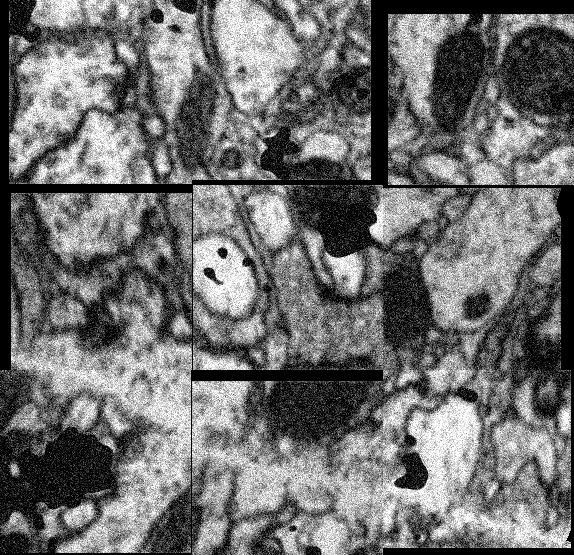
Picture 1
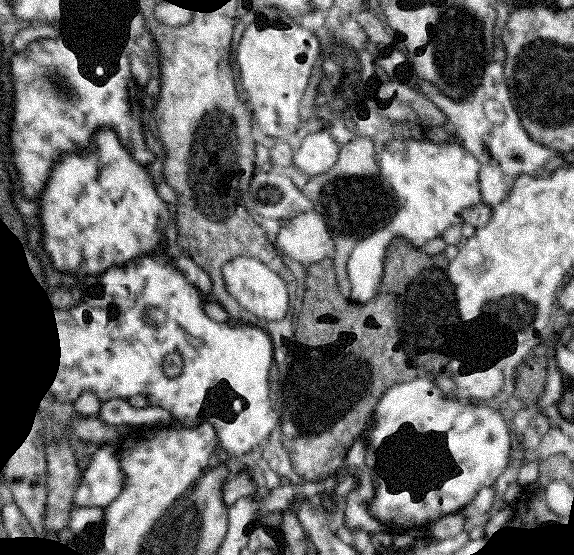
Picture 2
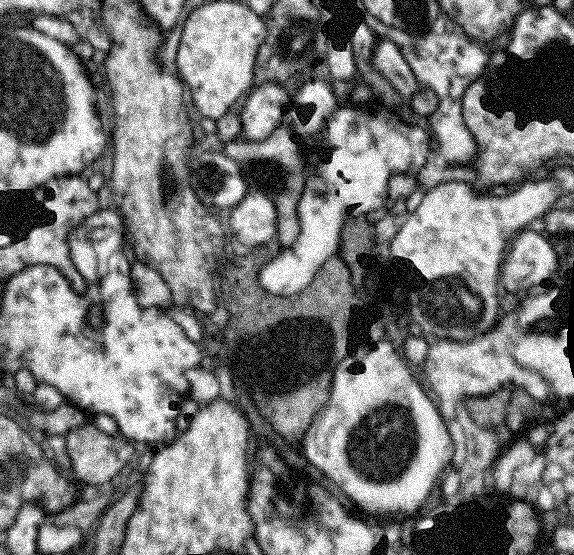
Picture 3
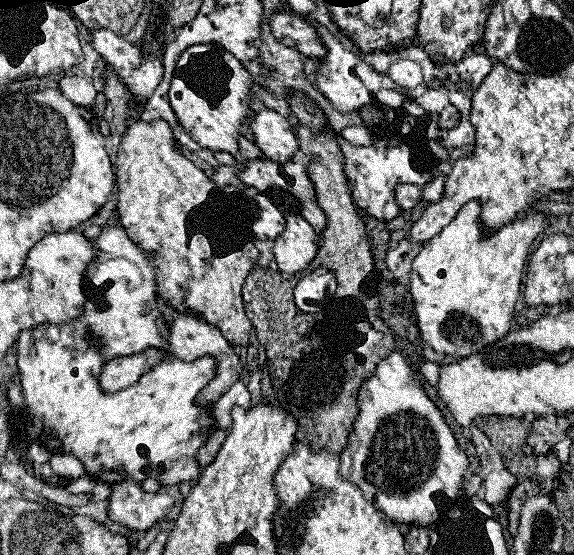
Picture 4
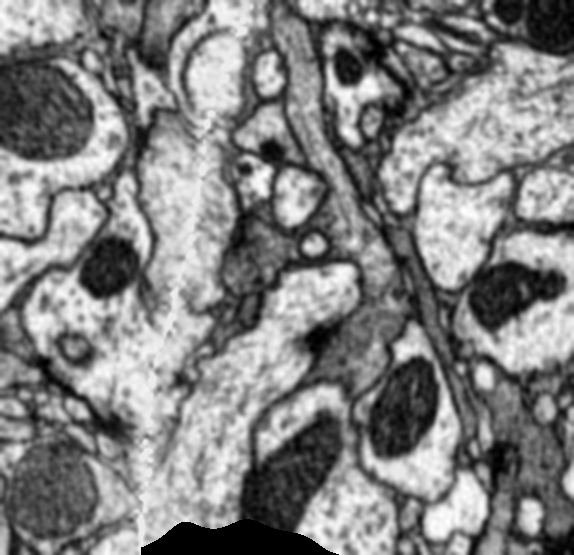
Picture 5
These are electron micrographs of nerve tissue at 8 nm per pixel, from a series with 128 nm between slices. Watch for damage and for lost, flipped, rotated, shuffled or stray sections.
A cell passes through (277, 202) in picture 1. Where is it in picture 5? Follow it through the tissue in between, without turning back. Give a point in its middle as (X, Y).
(297, 194)

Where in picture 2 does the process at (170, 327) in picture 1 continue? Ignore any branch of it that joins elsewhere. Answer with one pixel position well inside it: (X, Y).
(216, 312)

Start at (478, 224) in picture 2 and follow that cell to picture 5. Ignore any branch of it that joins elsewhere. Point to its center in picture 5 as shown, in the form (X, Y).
(373, 123)

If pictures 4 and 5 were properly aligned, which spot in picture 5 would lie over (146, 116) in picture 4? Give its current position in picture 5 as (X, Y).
(162, 92)

